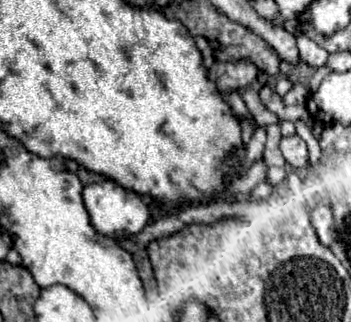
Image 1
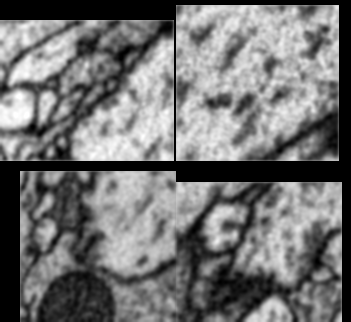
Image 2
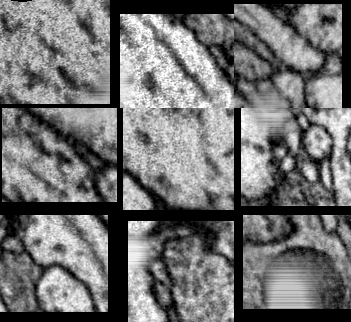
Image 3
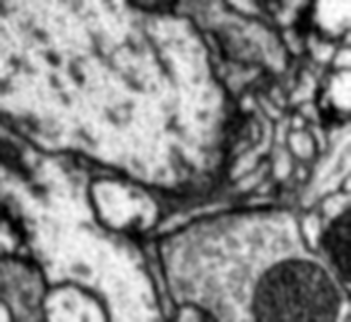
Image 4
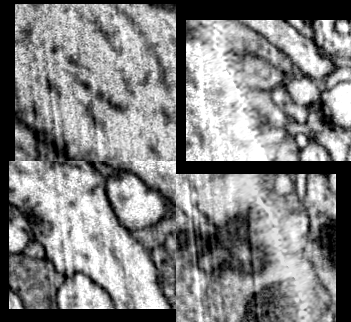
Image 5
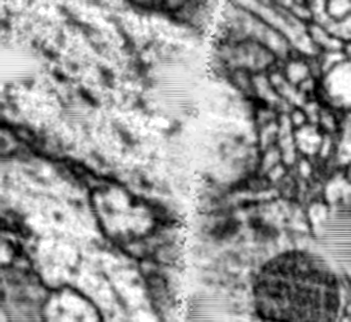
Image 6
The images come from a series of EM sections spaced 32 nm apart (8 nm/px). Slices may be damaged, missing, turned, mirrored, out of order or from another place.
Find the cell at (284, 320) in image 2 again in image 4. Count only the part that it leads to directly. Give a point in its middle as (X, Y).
(74, 314)

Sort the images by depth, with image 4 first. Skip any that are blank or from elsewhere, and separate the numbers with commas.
4, 1, 6, 5, 3, 2

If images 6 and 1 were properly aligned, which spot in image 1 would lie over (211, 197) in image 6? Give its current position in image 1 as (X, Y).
(204, 210)

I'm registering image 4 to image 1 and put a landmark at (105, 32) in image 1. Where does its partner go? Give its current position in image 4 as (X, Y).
(114, 28)

